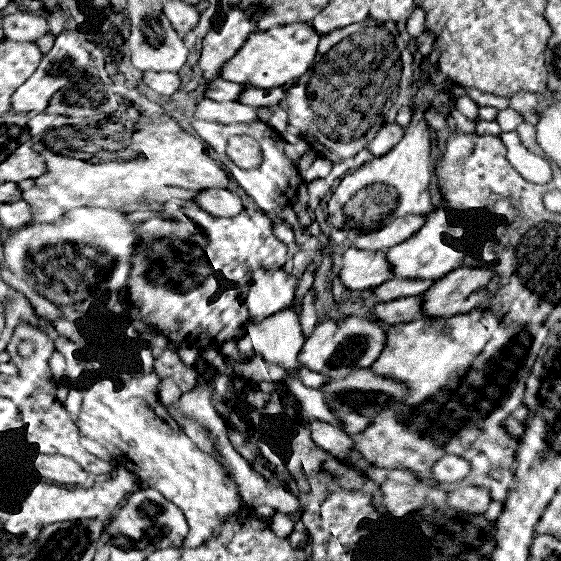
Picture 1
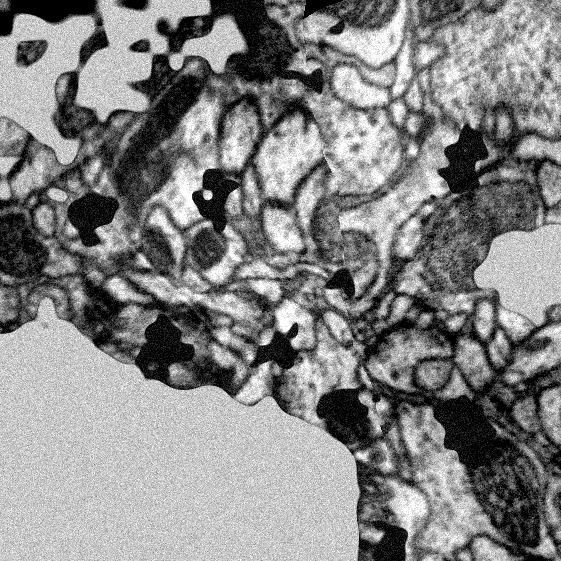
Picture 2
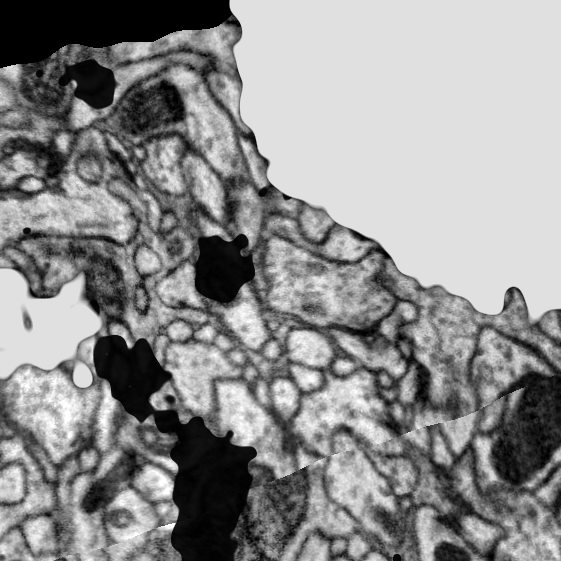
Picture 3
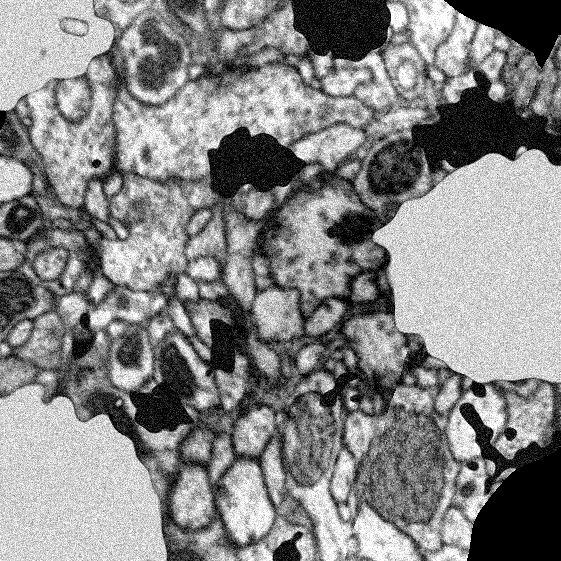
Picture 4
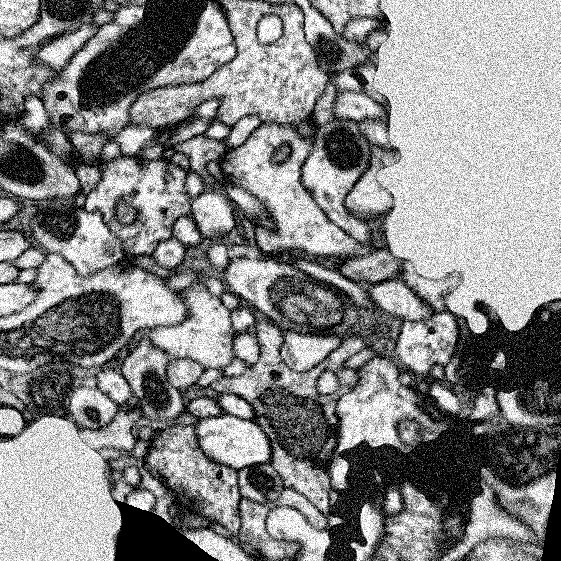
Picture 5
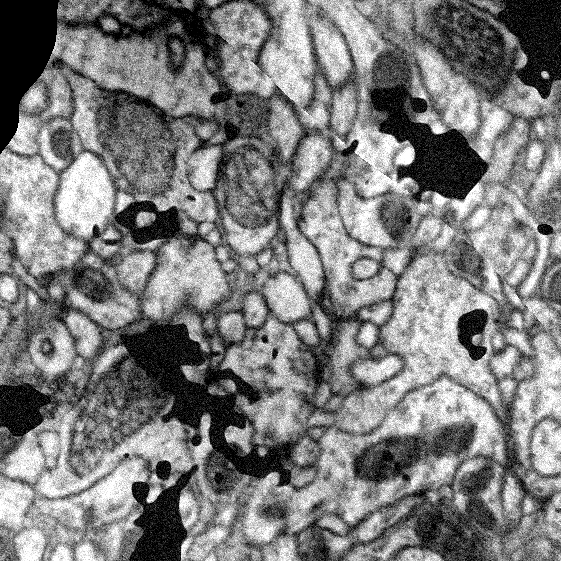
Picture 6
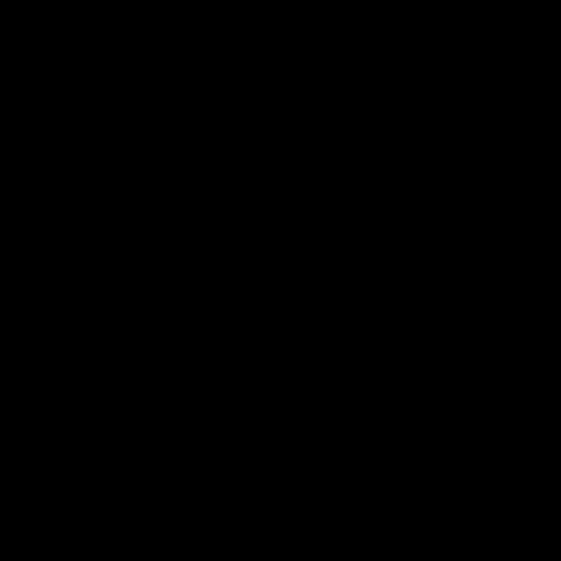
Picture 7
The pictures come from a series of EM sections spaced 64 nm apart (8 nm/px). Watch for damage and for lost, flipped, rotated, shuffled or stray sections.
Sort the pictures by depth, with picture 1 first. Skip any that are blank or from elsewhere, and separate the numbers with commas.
1, 2, 4, 6, 5, 3

